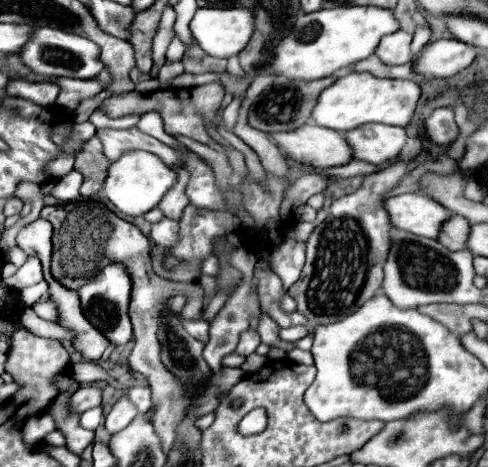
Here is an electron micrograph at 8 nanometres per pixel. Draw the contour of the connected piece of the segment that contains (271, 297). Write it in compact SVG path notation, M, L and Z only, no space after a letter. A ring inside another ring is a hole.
M256 270L256 278L258 278L258 296L260 296L262 314L268 314L276 324L286 322L286 324L278 324L280 328L288 328L288 326L294 326L294 324L308 324L304 314L284 312L280 308L280 300L284 298L286 290L282 288L282 282L274 272Z

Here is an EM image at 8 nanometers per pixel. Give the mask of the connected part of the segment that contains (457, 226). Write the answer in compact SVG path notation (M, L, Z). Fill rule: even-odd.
M452 214L448 218L448 222L442 226L442 232L440 232L438 242L444 244L452 252L464 250L466 248L466 242L468 242L468 232L470 232L468 220L464 216Z

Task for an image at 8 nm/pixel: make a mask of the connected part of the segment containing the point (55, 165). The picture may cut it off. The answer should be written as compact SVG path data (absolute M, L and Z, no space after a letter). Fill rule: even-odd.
M60 156L54 162L50 162L50 174L54 174L56 178L68 174L72 168L74 168L74 156L72 158L70 156Z

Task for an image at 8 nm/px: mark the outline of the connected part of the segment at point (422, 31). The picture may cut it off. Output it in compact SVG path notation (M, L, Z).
M422 24L422 26L416 28L416 32L414 32L414 40L412 40L412 56L416 56L428 42L430 42L430 24Z

